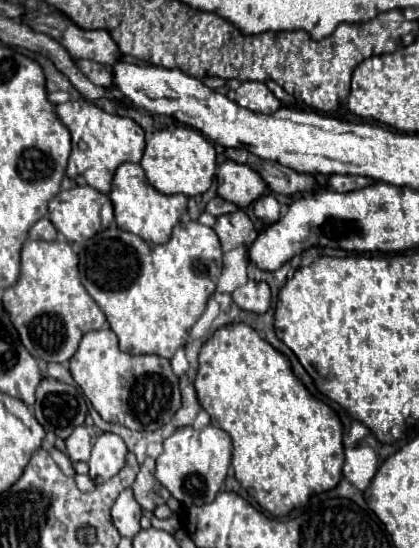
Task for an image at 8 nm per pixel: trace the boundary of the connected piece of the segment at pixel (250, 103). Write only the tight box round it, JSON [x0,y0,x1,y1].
[233,82,281,114]

